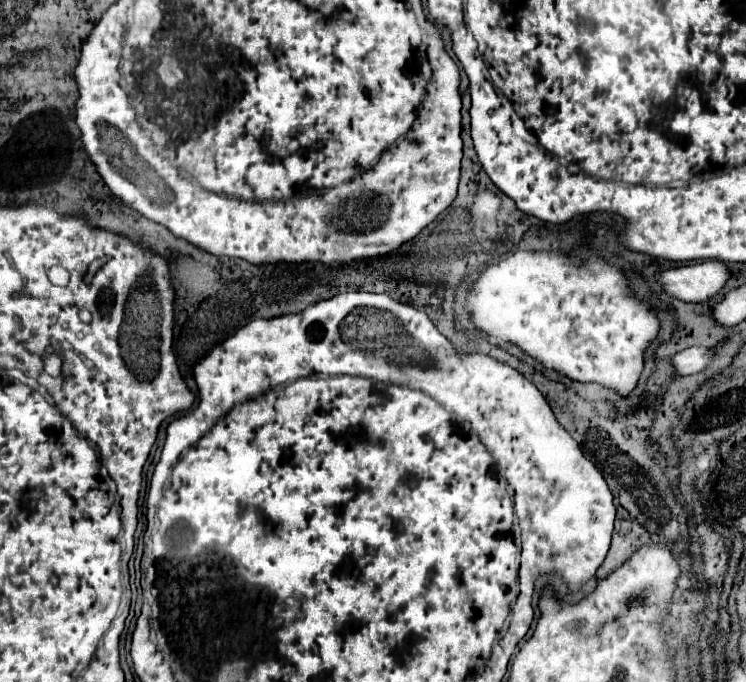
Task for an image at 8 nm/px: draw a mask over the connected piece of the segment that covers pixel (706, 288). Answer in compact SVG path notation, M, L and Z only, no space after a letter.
M708 260L692 266L672 268L660 274L664 290L686 302L704 302L718 294L730 280L730 270L724 262Z

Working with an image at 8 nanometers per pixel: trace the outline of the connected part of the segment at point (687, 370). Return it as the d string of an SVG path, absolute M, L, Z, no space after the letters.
M694 346L694 348L688 348L688 350L680 352L680 354L676 354L672 358L672 364L676 368L676 374L688 376L688 374L702 372L712 360L714 360L714 350Z

